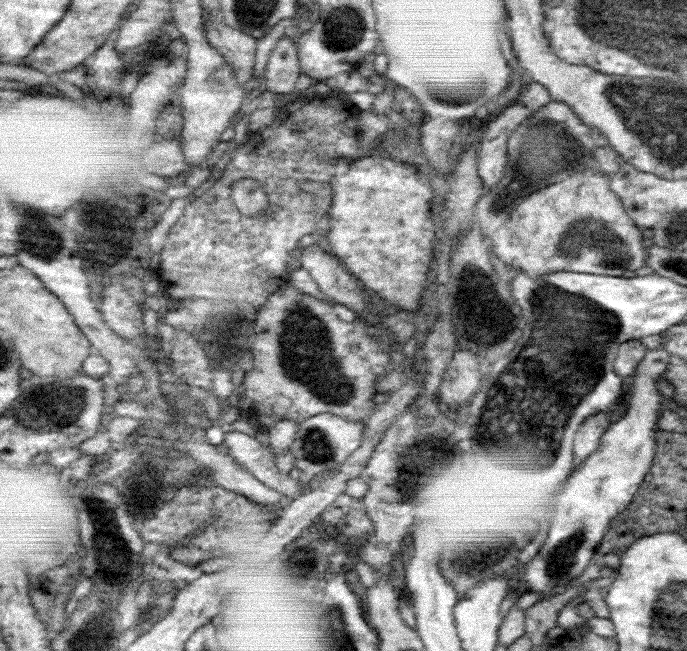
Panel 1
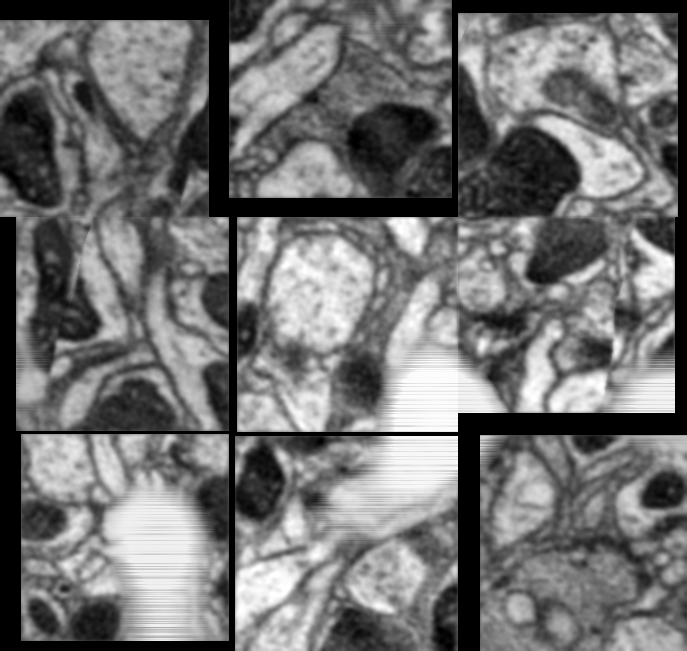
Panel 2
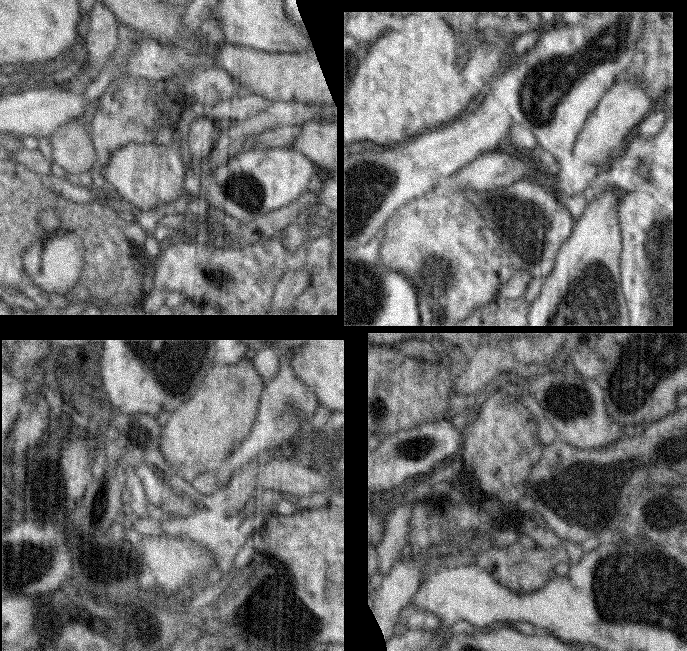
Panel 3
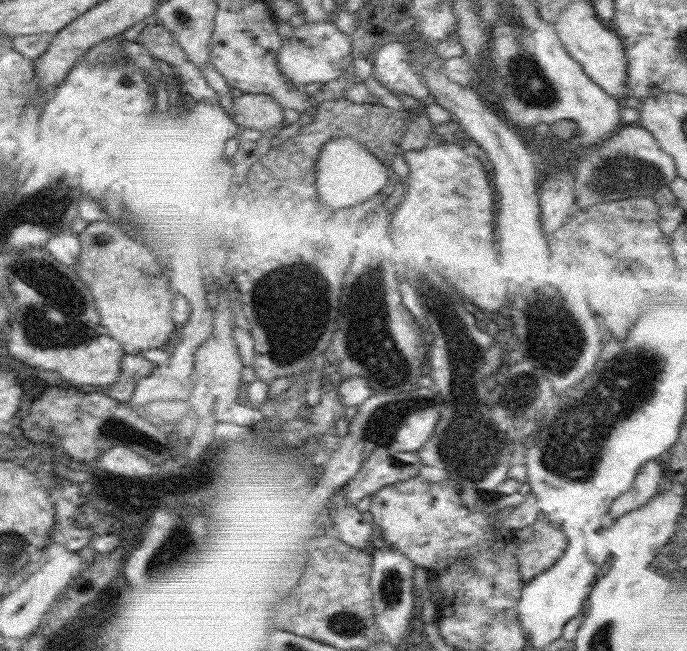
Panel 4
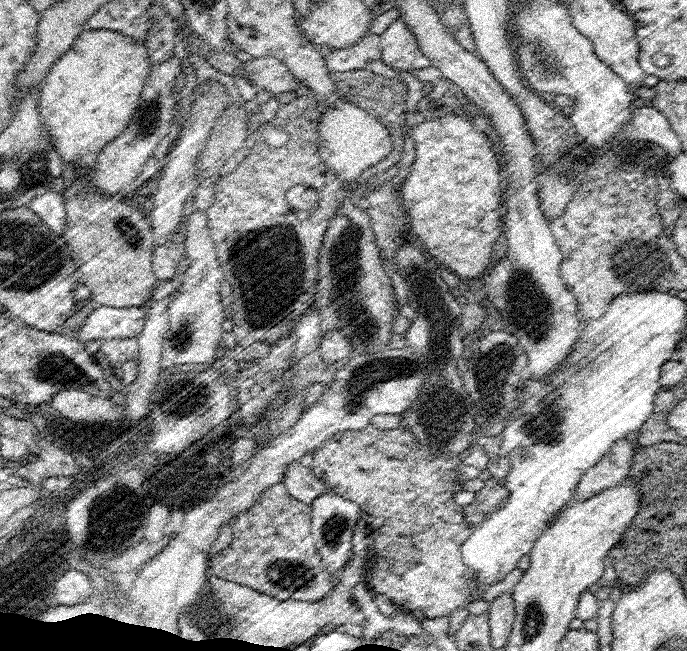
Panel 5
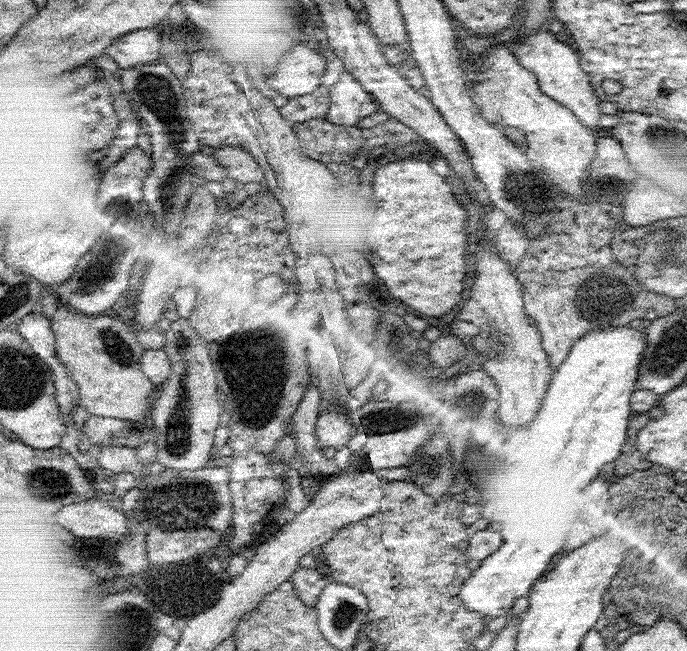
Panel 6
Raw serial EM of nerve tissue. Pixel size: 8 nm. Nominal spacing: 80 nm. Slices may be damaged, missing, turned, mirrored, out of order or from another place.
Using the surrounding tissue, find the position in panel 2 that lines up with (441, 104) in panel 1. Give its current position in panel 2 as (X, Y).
(43, 368)

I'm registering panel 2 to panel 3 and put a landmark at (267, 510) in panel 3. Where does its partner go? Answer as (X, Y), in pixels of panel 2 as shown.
(162, 454)

